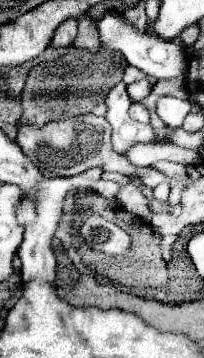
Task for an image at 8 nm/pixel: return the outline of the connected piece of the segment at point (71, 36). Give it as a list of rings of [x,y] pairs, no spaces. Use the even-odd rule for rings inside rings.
[[[74,18],[67,19],[55,30],[51,46],[53,48],[69,48],[77,36],[77,31],[78,21]]]

